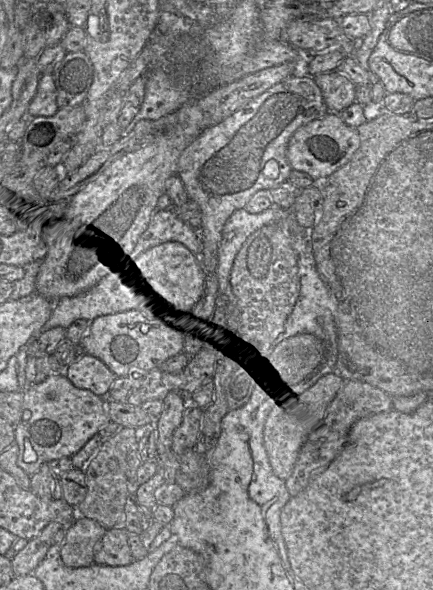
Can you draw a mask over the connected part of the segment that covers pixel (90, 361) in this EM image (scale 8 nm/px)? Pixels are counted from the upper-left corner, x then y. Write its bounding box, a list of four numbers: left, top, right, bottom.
[64,353,117,399]

